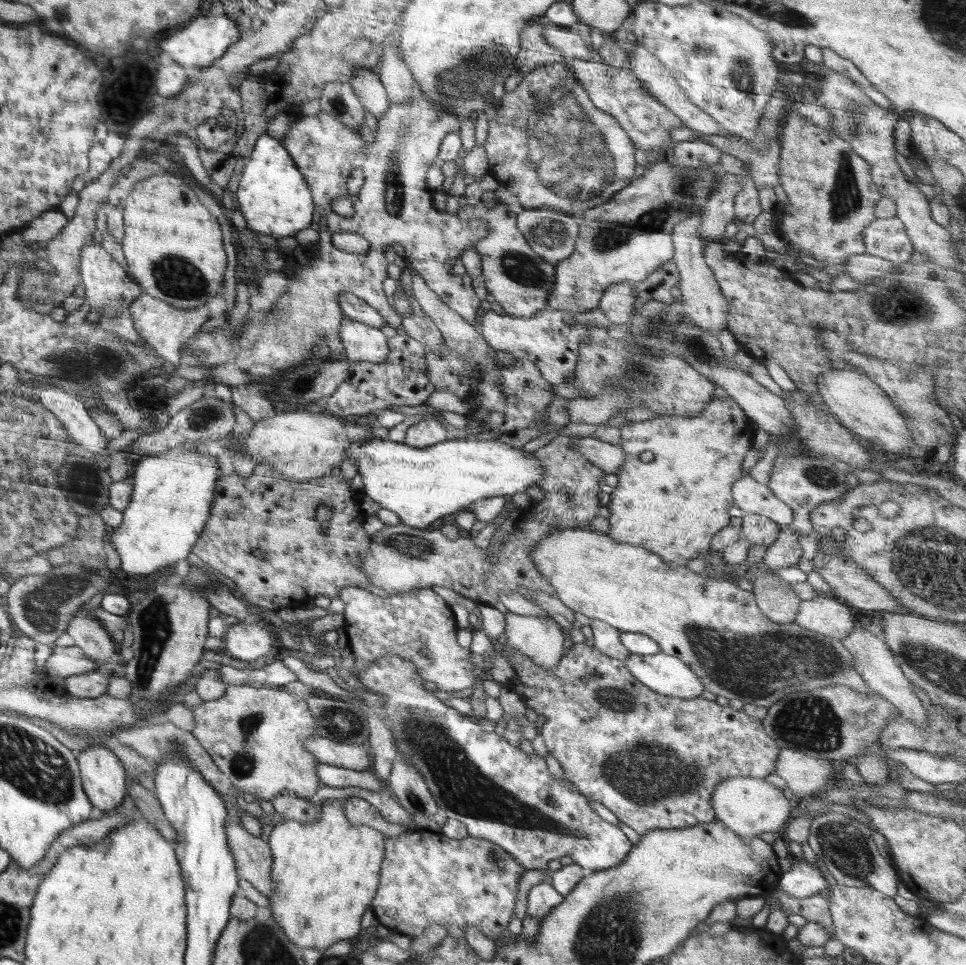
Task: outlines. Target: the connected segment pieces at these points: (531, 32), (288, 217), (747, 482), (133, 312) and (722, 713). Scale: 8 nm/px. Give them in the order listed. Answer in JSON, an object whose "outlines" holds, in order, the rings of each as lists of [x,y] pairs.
{"outlines":[[[[538,17],[521,30],[520,53],[513,63],[515,71],[520,72],[523,77],[539,66],[564,60],[560,51],[548,45],[542,37],[547,25],[548,20],[545,17]]],[[[266,133],[260,136],[241,173],[236,200],[246,220],[246,228],[278,239],[296,235],[299,230],[311,226],[316,214],[310,188],[289,152],[282,146],[281,139]]],[[[742,474],[742,479],[732,486],[734,506],[749,514],[758,514],[780,526],[791,526],[794,520],[793,510],[778,501],[768,486],[760,484],[750,474]]],[[[145,292],[129,304],[128,310],[139,336],[153,347],[158,356],[176,367],[182,362],[180,350],[183,344],[201,330],[201,326],[208,320],[208,307],[206,305],[184,310],[170,306],[167,302],[154,298]]],[[[585,642],[574,643],[558,661],[558,664],[549,669],[540,668],[534,662],[534,659],[511,649],[510,645],[505,644],[503,651],[508,658],[512,659],[513,669],[516,672],[516,676],[506,682],[507,688],[515,692],[523,704],[528,708],[532,708],[537,716],[546,718],[546,721],[542,724],[542,734],[540,736],[544,739],[550,756],[556,758],[562,766],[567,780],[575,784],[586,798],[604,804],[606,808],[612,810],[620,822],[624,822],[632,830],[636,830],[640,836],[654,829],[690,828],[698,824],[712,822],[715,819],[715,814],[711,805],[711,794],[719,782],[734,777],[764,779],[765,776],[774,773],[775,762],[781,748],[774,740],[770,740],[770,737],[766,736],[762,720],[746,714],[744,709],[734,710],[729,706],[718,705],[716,701],[709,701],[701,696],[685,699],[658,694],[655,690],[636,680],[636,677],[626,668],[623,661],[602,654],[596,647],[589,646]]]]}

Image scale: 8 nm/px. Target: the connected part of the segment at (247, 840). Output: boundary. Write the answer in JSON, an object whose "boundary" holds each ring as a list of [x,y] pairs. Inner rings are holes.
{"boundary":[[[225,820],[226,840],[233,854],[236,874],[247,880],[260,894],[269,897],[275,891],[271,878],[273,865],[269,843],[246,831],[244,825]]]}

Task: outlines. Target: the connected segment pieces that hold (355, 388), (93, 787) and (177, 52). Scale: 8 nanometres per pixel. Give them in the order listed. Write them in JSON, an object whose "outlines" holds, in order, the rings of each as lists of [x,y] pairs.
{"outlines":[[[[408,334],[388,337],[389,356],[382,362],[350,361],[349,375],[325,401],[324,412],[345,417],[352,414],[366,416],[393,406],[420,406],[436,390],[427,372],[429,366],[425,359],[425,347]]],[[[93,742],[79,752],[82,782],[86,782],[86,794],[90,794],[93,806],[103,813],[114,812],[124,800],[127,771],[124,763],[104,742]]],[[[202,16],[202,18],[196,18],[190,26],[186,26],[182,30],[174,32],[172,36],[168,36],[166,40],[162,40],[160,48],[185,69],[194,66],[203,68],[218,60],[238,40],[240,40],[240,31],[237,23],[232,19],[228,20],[228,16]]]]}

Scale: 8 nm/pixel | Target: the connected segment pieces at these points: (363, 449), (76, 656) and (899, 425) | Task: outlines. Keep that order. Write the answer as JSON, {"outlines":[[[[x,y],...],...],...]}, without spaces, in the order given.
{"outlines":[[[[372,438],[360,446],[355,442],[350,443],[346,447],[346,459],[354,460],[358,473],[362,475],[362,496],[371,498],[380,507],[394,512],[401,518],[401,523],[418,529],[426,529],[435,520],[467,510],[480,499],[524,493],[544,479],[542,464],[533,454],[524,454],[520,447],[502,443],[498,439],[447,439],[426,448],[418,448],[390,439]]],[[[79,646],[52,647],[53,651],[45,663],[50,675],[65,678],[73,675],[89,673],[98,670],[98,665],[92,659],[86,658]]],[[[834,370],[822,373],[817,378],[817,391],[832,415],[842,426],[849,428],[862,441],[882,445],[887,453],[907,453],[913,445],[912,435],[907,429],[905,418],[888,396],[874,384],[862,370]]]]}

